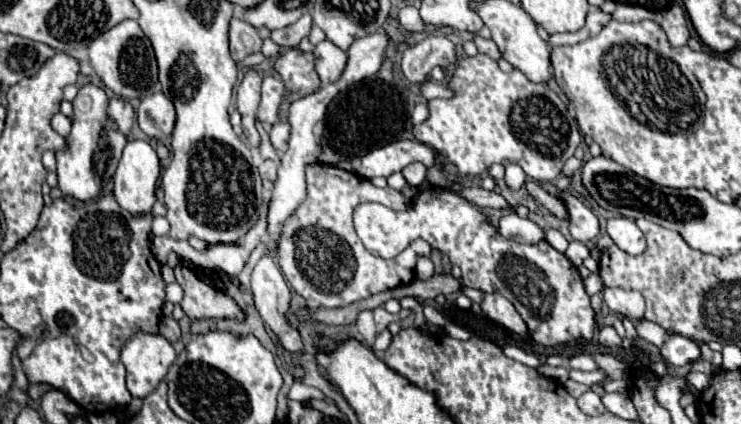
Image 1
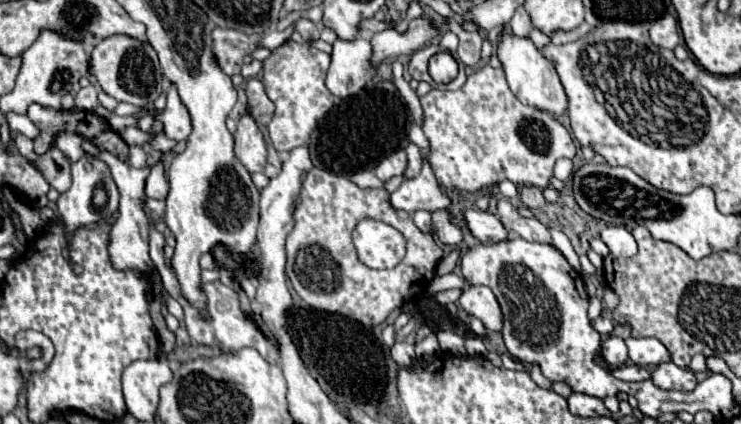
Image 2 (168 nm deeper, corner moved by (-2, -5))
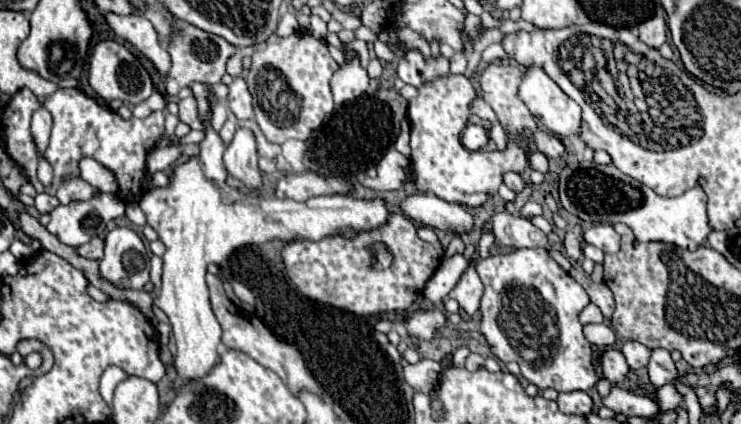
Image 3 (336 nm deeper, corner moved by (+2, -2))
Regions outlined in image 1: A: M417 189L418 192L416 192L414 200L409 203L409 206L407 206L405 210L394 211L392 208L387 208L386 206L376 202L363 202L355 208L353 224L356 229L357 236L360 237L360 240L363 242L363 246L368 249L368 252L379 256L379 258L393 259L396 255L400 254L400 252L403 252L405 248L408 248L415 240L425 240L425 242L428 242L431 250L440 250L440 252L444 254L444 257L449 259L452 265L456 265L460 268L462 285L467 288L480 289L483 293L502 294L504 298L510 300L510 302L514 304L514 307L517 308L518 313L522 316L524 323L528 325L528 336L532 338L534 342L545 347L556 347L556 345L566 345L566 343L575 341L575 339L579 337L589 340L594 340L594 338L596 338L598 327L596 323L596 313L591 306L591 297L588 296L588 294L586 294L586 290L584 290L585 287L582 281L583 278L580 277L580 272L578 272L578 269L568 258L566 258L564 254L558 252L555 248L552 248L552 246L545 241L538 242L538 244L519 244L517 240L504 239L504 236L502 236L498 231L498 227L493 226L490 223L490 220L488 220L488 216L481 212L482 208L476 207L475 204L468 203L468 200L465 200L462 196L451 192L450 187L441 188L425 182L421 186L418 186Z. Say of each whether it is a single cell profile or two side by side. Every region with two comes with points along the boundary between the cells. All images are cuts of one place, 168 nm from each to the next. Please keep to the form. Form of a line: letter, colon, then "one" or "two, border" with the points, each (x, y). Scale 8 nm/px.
A: one

